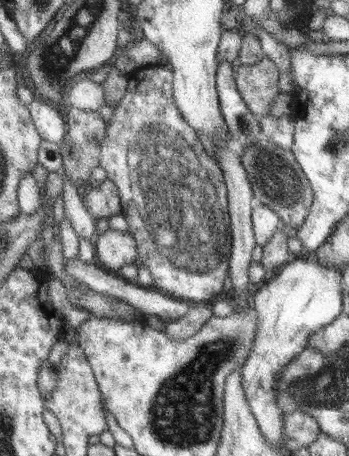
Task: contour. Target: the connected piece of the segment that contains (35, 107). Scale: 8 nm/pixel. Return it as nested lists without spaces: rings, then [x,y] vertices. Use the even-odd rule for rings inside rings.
[[[37,97],[29,104],[29,107],[41,138],[60,144],[66,135],[67,124],[64,122],[64,114],[59,110],[59,107]]]

